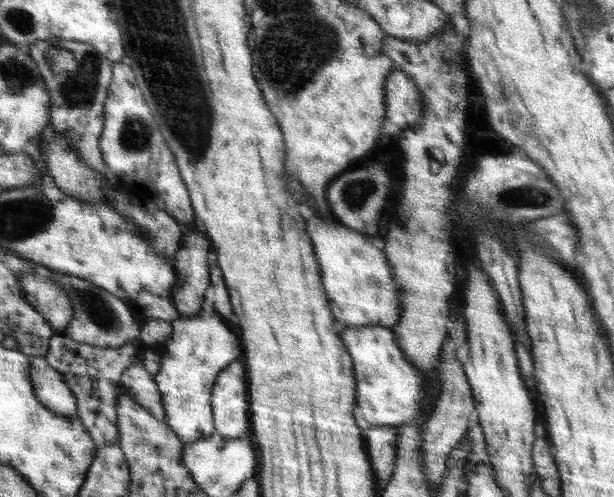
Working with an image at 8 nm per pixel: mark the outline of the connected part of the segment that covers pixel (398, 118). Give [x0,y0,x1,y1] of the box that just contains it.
[385,69,424,128]

